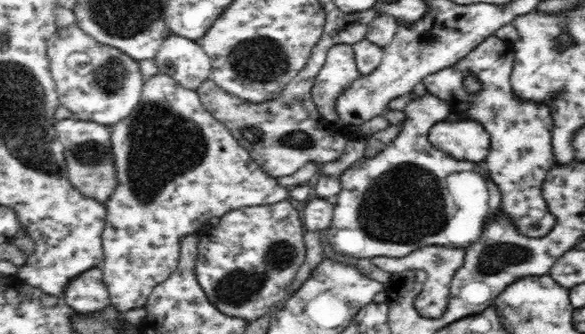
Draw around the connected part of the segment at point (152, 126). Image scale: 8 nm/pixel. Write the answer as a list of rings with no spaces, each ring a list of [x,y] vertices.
[[[158,73],[146,78],[137,106],[110,130],[118,184],[104,204],[106,226],[101,236],[104,260],[100,267],[111,305],[120,314],[144,307],[153,288],[178,268],[181,240],[185,236],[200,232],[210,220],[230,210],[290,199],[289,188],[281,186],[256,164],[229,130],[204,108],[198,93],[180,86],[170,76]]]

